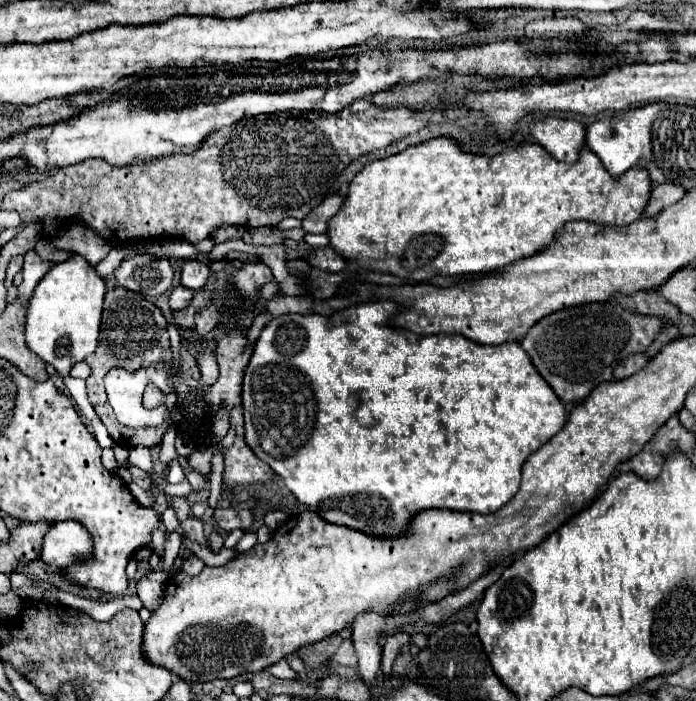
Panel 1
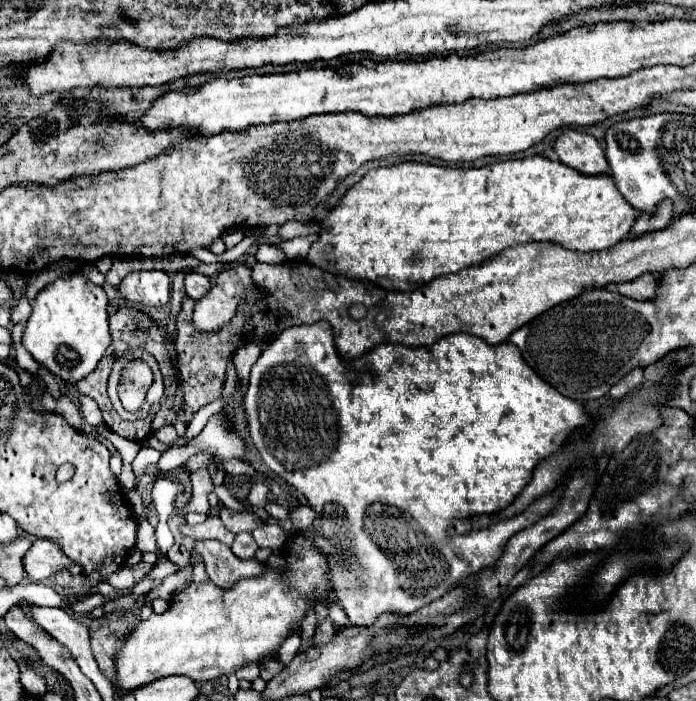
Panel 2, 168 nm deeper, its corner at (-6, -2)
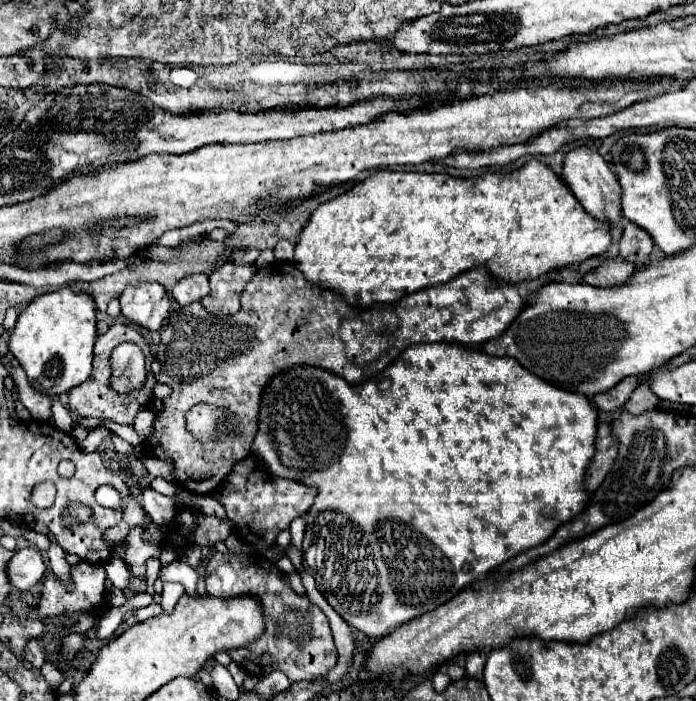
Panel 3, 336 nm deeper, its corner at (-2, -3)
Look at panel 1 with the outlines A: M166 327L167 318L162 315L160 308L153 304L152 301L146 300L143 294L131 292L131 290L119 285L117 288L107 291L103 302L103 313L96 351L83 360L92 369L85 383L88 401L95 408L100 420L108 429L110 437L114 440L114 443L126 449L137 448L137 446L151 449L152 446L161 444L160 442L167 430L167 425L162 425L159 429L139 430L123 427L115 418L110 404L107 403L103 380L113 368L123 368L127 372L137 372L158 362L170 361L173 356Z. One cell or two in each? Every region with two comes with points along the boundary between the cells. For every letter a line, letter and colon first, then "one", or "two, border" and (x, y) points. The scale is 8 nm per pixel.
A: one

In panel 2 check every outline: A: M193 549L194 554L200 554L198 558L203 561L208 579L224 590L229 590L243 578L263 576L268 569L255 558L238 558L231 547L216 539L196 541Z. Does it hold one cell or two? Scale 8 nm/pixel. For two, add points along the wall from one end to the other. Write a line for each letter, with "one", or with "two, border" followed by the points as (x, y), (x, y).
A: one

